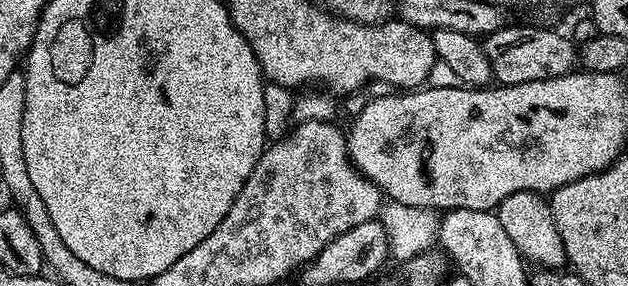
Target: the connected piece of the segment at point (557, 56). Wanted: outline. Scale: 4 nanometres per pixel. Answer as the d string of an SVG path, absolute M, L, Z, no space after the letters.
M504 25L482 40L489 57L491 74L496 84L525 85L525 81L541 81L567 75L577 67L577 47L570 38L547 27L511 27Z

